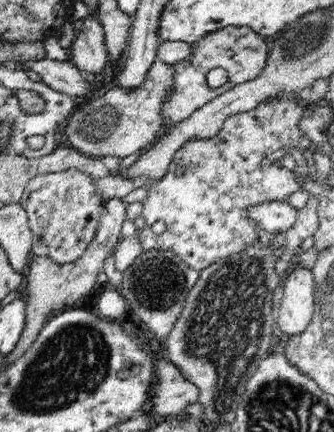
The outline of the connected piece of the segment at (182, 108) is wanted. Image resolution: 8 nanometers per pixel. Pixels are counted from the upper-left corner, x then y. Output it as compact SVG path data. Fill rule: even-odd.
M226 26L202 36L192 43L190 57L171 65L174 68L172 85L165 102L161 105L161 116L173 125L188 119L199 107L206 105L216 96L232 89L238 84L256 79L262 73L269 55L269 40L254 32L248 26ZM222 67L228 72L227 82L218 88L211 88L206 82L210 69Z

